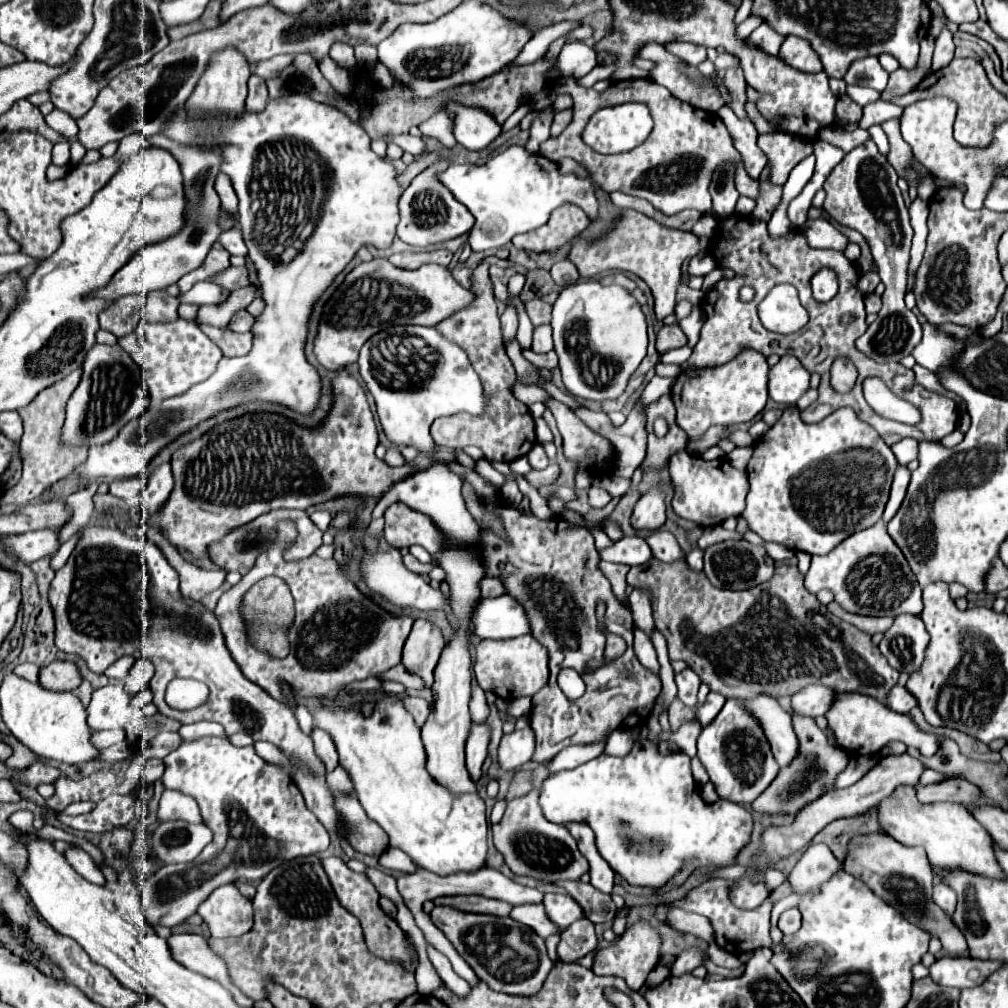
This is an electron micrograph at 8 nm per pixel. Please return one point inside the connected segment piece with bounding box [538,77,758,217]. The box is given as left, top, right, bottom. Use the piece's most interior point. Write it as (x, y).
(672, 168)

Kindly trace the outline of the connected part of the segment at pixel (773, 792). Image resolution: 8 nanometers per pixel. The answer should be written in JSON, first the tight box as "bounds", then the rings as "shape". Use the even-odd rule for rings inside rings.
{"bounds":[752,715,848,815],"shape":[[[792,715],[792,725],[794,725],[794,731],[798,737],[798,757],[800,759],[794,759],[794,763],[790,763],[778,771],[778,775],[770,783],[770,787],[766,787],[766,791],[762,791],[762,795],[752,803],[752,811],[756,811],[756,813],[796,815],[800,809],[814,803],[828,791],[832,791],[838,773],[844,771],[844,767],[848,765],[848,753],[844,749],[836,749],[836,747],[828,745],[826,733],[816,727],[814,719]]]}

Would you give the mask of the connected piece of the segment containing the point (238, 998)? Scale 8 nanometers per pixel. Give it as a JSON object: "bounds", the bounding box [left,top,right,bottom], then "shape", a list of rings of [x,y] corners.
{"bounds":[166,933,254,1007],"shape":[[[196,933],[170,935],[166,941],[168,941],[174,961],[178,961],[180,965],[184,965],[190,971],[196,971],[208,979],[218,981],[224,989],[230,991],[230,995],[234,997],[234,1001],[238,1005],[242,1005],[242,1007],[254,1005],[254,1001],[250,1001],[250,997],[242,995],[242,991],[238,991],[230,983],[230,977],[226,975],[226,965],[222,963],[222,959],[218,959],[218,955],[214,955],[210,951],[210,947],[202,935],[196,935]]]}

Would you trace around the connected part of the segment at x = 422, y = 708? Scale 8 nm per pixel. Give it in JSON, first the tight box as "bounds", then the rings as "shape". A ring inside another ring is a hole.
{"bounds":[404,697,430,727],"shape":[[[416,697],[404,699],[404,705],[406,705],[406,709],[410,711],[410,715],[414,715],[414,721],[422,727],[422,723],[426,721],[426,715],[428,715],[428,711],[430,711],[430,705],[428,705],[424,699],[416,699]]]}

